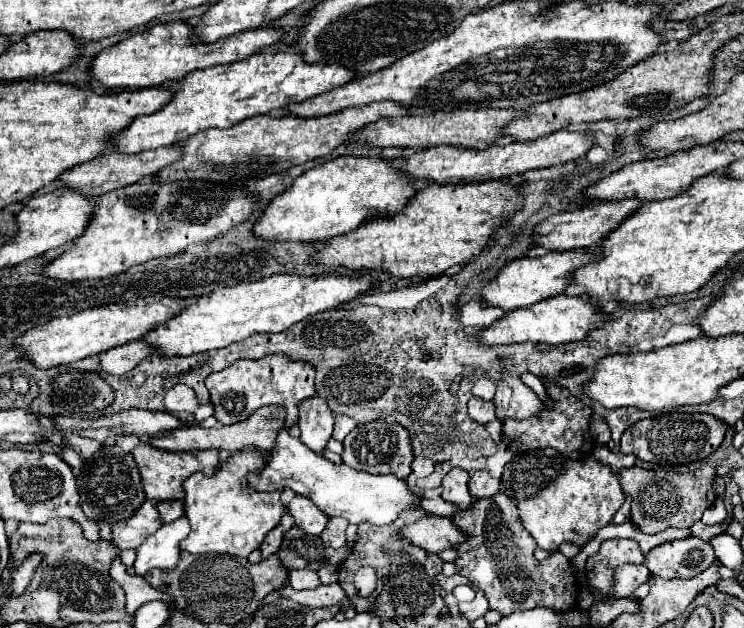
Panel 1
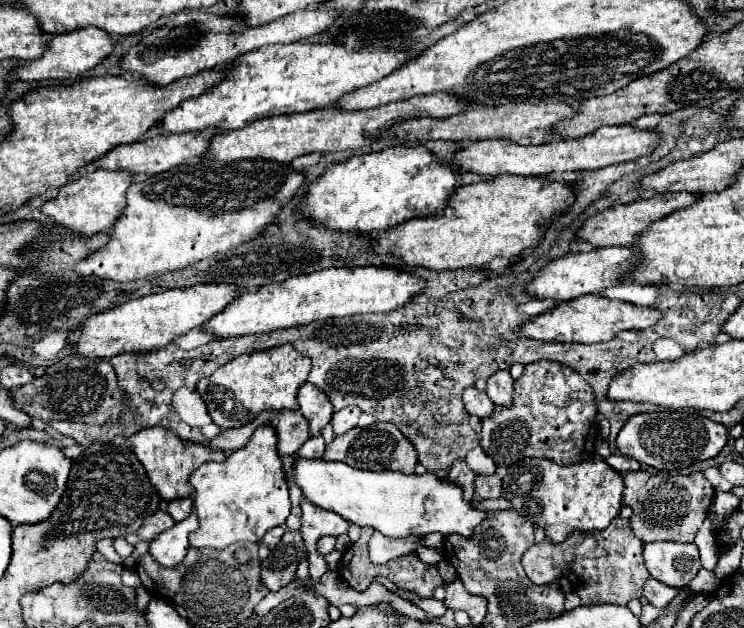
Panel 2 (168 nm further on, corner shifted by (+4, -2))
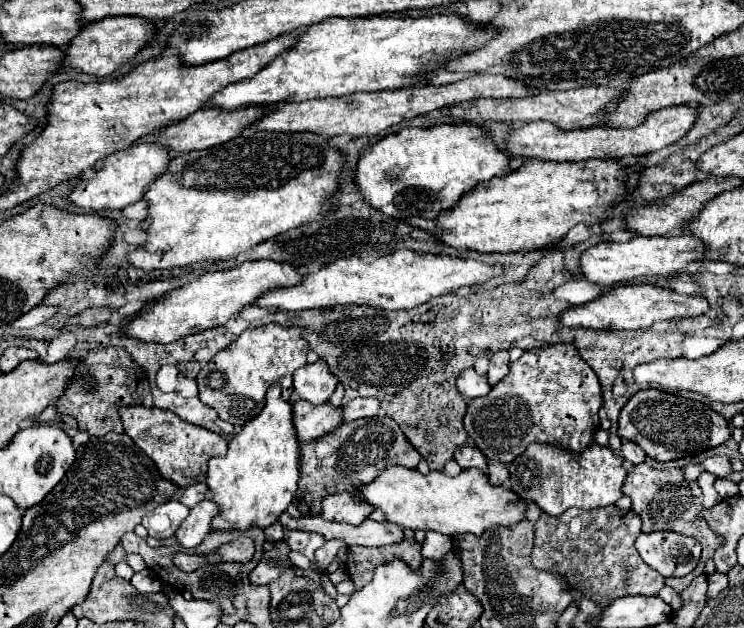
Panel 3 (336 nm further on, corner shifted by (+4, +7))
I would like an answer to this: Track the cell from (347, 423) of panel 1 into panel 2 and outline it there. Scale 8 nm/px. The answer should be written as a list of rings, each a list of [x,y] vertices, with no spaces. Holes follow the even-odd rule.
[[[345,407],[341,411],[335,411],[333,413],[333,421],[331,421],[333,433],[335,435],[343,435],[345,431],[353,429],[357,425],[359,415],[361,415],[361,409],[357,409],[357,407]]]

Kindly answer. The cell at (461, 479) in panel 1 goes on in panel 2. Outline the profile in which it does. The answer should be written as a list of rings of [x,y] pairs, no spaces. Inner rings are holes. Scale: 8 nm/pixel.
[[[455,461],[453,467],[449,469],[449,483],[453,485],[459,485],[461,491],[463,491],[463,497],[465,501],[471,501],[475,491],[473,491],[473,481],[475,481],[475,473],[467,467],[465,461]]]

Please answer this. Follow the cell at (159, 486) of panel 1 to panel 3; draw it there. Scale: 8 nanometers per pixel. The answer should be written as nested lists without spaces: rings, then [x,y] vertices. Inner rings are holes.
[[[137,404],[137,406],[119,408],[119,416],[125,424],[127,436],[157,464],[161,476],[181,488],[197,482],[205,482],[207,462],[227,452],[227,440],[221,434],[189,424],[171,410],[145,408],[143,404]]]

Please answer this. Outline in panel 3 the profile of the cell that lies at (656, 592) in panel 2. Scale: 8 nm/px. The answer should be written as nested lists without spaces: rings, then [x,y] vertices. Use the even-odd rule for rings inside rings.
[[[665,586],[661,592],[659,592],[659,596],[673,608],[673,612],[675,610],[679,610],[681,606],[683,606],[683,600],[681,600],[681,596],[679,596],[679,592],[675,592],[673,588],[669,588],[669,586]]]

